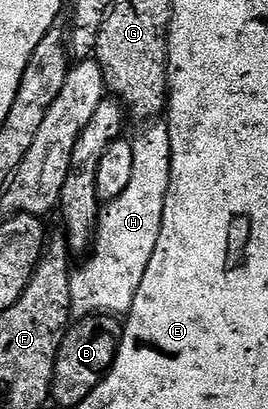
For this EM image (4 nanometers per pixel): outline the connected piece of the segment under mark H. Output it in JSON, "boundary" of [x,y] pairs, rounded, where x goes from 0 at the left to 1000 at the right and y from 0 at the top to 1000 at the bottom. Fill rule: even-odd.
{"boundary":[[[556,301],[515,335],[493,337],[504,369],[504,411],[489,428],[489,447],[474,467],[444,477],[444,487],[403,494],[377,513],[362,540],[362,577],[351,579],[340,616],[317,650],[284,660],[265,682],[265,758],[291,778],[351,770],[466,770],[496,746],[504,711],[519,711],[519,692],[534,692],[534,672],[549,672],[549,643],[563,643],[563,623],[578,623],[578,604],[593,594],[593,565],[608,545],[608,506],[623,487],[623,457],[638,447],[638,330],[627,303]]]}

